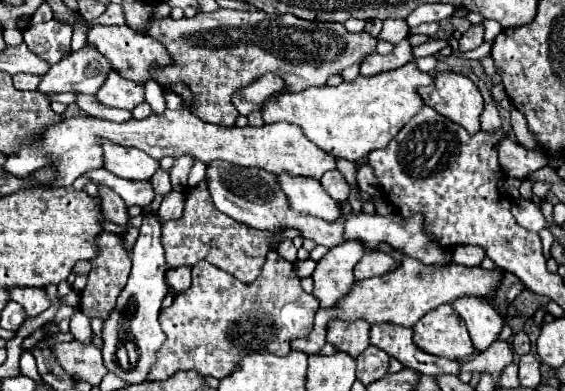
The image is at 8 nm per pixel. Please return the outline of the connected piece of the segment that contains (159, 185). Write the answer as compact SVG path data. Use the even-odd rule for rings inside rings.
M159 168L151 177L150 182L155 192L155 198L150 205L143 207L143 213L158 213L164 196L172 189L169 172Z

